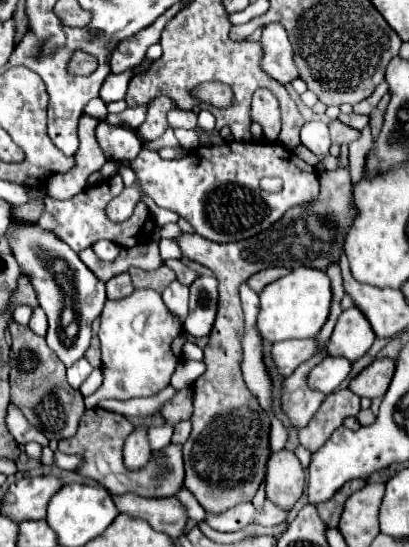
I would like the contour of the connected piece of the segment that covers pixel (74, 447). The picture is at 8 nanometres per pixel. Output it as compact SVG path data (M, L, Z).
M94 407L94 409L86 409L86 413L80 421L78 433L70 439L60 441L58 451L82 455L86 461L84 461L82 469L78 469L78 473L82 473L84 477L100 481L110 493L118 493L118 495L136 493L140 497L172 497L184 481L182 447L180 445L168 445L168 449L162 449L166 455L162 461L150 459L144 469L126 471L124 463L122 463L122 447L124 447L124 441L130 433L132 433L132 423L124 415Z

